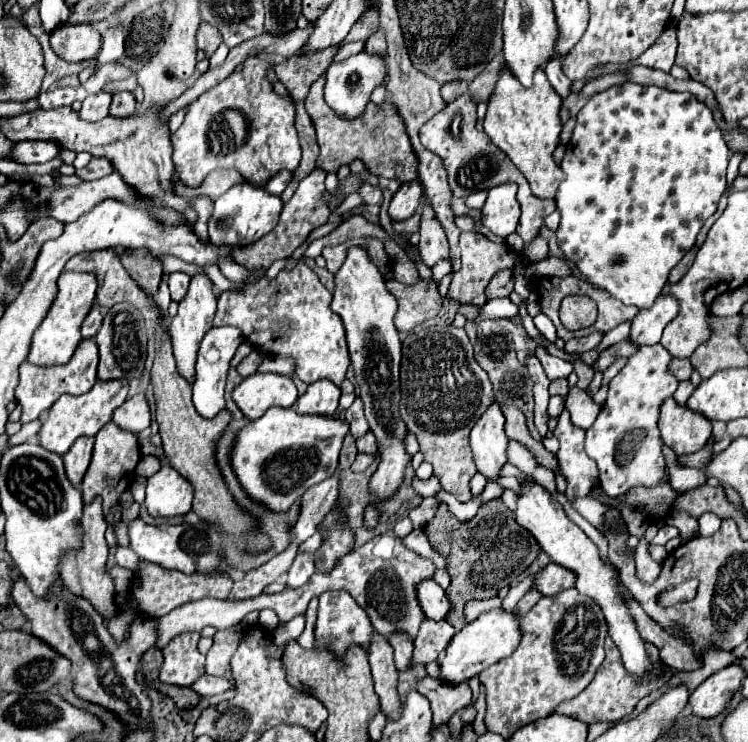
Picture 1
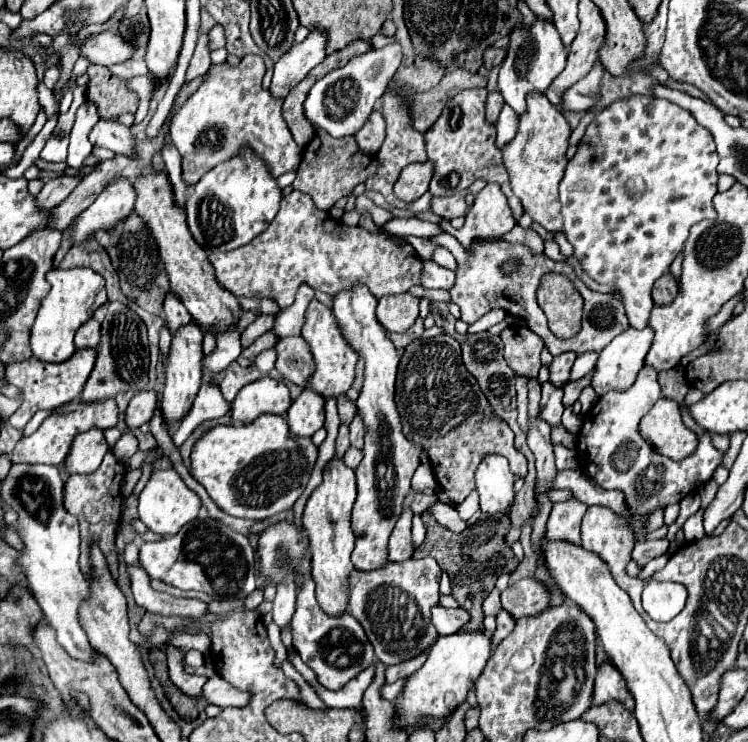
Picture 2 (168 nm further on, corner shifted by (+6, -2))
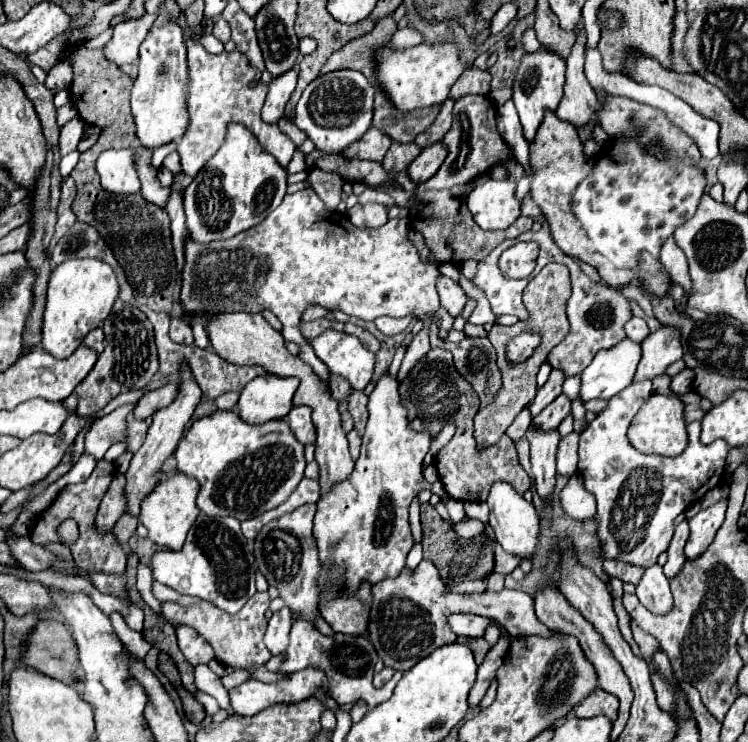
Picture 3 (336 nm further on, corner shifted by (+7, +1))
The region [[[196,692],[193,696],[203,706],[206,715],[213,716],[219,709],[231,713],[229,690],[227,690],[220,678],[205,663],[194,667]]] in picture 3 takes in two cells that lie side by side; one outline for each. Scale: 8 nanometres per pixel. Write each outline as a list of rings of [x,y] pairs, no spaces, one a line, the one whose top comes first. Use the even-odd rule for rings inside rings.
[[[200,663],[194,667],[195,686],[197,690],[202,690],[211,695],[218,702],[220,709],[231,713],[229,690],[227,690],[220,678],[205,663]]]
[[[196,689],[193,696],[195,696],[196,701],[200,702],[200,704],[203,706],[206,715],[213,716],[215,712],[218,712],[220,709],[220,706],[218,706],[219,704],[216,702],[215,698],[212,698],[212,696],[209,696],[209,694],[206,694],[206,692],[202,692],[202,690]]]

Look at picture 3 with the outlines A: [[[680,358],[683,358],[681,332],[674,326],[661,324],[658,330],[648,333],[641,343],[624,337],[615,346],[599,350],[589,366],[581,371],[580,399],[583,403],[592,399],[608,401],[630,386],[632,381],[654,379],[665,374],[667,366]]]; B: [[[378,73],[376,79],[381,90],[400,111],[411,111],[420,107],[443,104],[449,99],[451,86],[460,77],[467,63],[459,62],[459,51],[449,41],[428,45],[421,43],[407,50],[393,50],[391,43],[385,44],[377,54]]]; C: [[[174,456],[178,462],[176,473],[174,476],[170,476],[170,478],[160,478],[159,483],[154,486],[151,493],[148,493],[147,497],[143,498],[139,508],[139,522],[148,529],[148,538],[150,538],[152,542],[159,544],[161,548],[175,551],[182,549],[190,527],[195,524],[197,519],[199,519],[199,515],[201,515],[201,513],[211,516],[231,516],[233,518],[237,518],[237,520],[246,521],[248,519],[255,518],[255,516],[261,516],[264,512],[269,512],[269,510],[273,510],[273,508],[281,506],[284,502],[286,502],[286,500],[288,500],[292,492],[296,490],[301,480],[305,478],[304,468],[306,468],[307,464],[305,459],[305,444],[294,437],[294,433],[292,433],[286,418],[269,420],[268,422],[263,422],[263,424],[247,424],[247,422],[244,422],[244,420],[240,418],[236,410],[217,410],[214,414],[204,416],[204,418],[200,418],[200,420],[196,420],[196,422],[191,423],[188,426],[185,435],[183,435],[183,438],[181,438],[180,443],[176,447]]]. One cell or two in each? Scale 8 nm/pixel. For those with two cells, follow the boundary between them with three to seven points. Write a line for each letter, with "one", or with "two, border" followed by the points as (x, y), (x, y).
A: two, border (641, 343), (640, 358), (633, 375), (634, 380)
B: one
C: two, border (176, 470), (192, 477), (198, 483), (196, 505), (201, 512)

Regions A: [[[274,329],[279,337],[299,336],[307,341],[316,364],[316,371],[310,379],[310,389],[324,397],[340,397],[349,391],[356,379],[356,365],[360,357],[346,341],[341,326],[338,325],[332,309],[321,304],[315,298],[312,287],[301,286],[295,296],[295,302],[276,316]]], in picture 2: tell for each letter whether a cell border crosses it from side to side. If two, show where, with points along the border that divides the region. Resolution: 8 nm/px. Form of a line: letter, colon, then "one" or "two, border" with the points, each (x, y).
A: two, border (315, 300), (308, 305), (301, 334)

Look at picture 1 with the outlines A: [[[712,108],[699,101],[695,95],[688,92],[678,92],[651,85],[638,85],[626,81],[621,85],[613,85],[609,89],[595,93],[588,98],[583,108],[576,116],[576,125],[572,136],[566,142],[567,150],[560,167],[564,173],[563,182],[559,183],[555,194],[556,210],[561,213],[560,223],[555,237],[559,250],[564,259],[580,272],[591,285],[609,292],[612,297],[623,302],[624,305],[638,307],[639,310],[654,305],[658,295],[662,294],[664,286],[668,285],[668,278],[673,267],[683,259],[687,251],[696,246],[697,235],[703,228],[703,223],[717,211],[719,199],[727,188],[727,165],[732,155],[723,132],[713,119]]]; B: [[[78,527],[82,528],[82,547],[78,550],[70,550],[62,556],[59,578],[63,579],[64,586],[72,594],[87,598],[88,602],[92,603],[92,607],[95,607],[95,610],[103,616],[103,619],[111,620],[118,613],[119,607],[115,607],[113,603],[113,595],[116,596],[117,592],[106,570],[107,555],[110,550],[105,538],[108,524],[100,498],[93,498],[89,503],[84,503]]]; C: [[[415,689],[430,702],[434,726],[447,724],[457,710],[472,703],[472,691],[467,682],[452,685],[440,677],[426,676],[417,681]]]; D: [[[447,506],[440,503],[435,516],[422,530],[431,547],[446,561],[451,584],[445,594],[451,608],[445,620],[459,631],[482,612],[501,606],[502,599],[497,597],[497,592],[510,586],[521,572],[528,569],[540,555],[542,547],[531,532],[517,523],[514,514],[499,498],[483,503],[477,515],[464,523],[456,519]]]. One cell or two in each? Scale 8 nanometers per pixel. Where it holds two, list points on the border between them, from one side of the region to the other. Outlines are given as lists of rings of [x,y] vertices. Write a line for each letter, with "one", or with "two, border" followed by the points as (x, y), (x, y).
A: one
B: one
C: one
D: two, border (496, 596), (470, 599), (463, 607), (463, 618), (467, 622)

